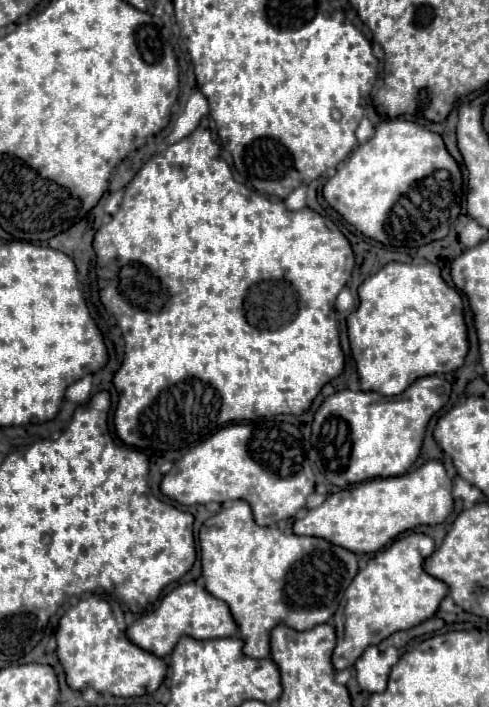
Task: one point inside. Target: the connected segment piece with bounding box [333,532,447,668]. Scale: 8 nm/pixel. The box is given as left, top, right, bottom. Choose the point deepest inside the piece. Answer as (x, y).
(393, 592)

